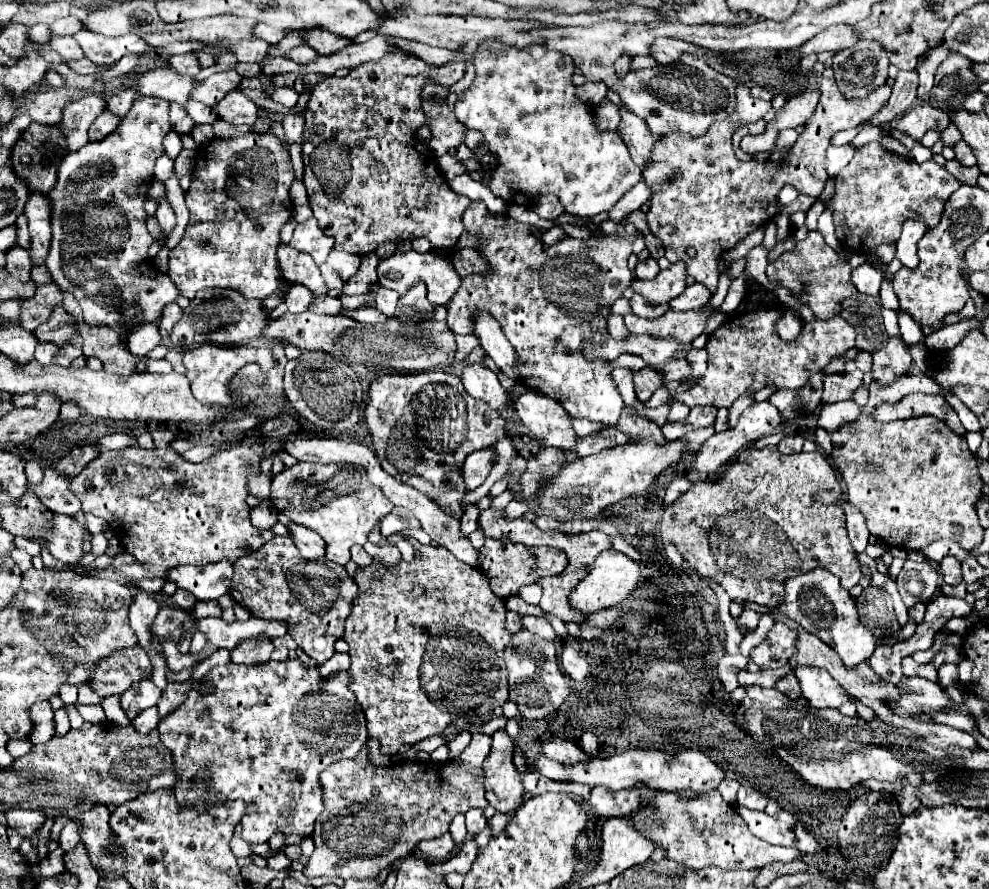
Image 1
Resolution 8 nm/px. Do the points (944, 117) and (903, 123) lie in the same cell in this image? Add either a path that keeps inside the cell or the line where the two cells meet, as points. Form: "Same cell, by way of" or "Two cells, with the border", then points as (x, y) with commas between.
Same cell, by way of (939, 114), (923, 122)

